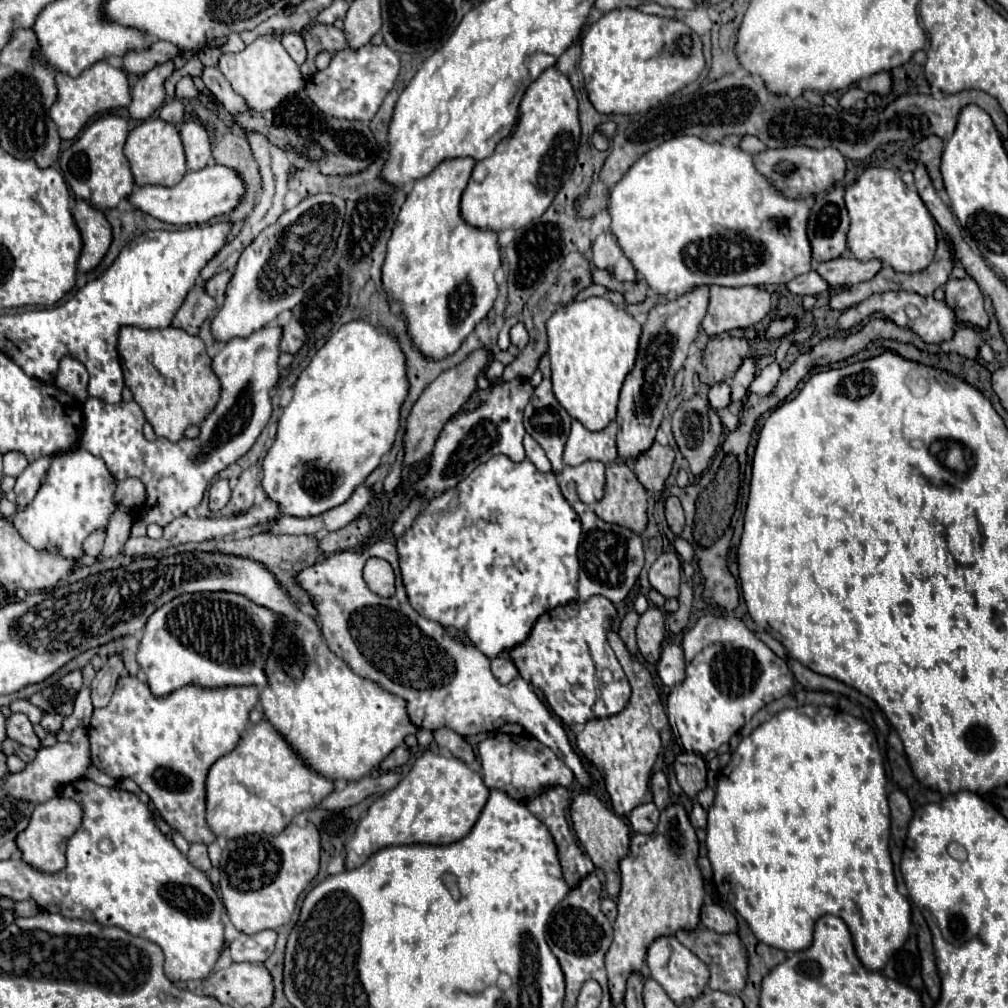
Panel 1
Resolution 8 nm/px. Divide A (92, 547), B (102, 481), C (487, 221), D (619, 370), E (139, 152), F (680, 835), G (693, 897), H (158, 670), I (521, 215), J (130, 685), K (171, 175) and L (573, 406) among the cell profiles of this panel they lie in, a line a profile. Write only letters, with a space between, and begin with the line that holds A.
A
B
C I
D L
E K
F G
H
J

